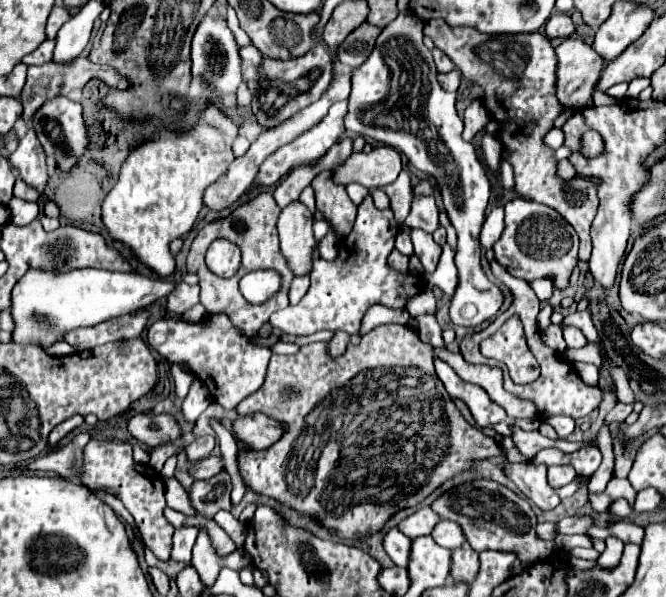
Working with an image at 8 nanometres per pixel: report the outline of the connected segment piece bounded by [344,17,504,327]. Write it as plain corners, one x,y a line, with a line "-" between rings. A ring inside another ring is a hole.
396,17
392,23
388,23
382,33
376,39
374,51
370,57
354,69
352,77
352,93
348,97
348,113
344,115
344,127
352,135
364,135
368,139
386,143
402,151
410,163
430,173
442,191
444,207
450,217
450,223
454,225
458,233
458,253
456,253
456,267
458,267
458,287
450,301
450,319
454,325
462,327
476,327
488,319
500,309
504,297
496,285
488,281
480,267
480,229
484,223
484,209
490,201
490,181
476,157
476,151
472,143
462,141
460,133
464,129
462,119
456,113
456,93
446,93
438,81
436,81
436,67
432,61
430,49
422,43
422,21
418,17

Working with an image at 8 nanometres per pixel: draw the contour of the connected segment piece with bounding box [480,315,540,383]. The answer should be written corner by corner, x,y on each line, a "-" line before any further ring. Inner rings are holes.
517,315
510,317
492,337
482,341
480,351
484,357
502,361
514,383
532,383
540,375
540,365
530,353

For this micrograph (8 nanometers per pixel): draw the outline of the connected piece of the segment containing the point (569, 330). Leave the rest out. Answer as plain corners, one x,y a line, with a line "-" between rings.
564,327
564,341
566,341
568,347
574,347
574,349
584,347
588,343
584,333
580,329
576,329
576,327

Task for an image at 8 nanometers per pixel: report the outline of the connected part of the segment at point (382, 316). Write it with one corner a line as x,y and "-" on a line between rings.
376,303
376,305
370,305
370,309
365,313
358,333
366,335
376,325
382,325
382,323
408,323
408,321
410,321
410,315
406,309
390,309
386,305

